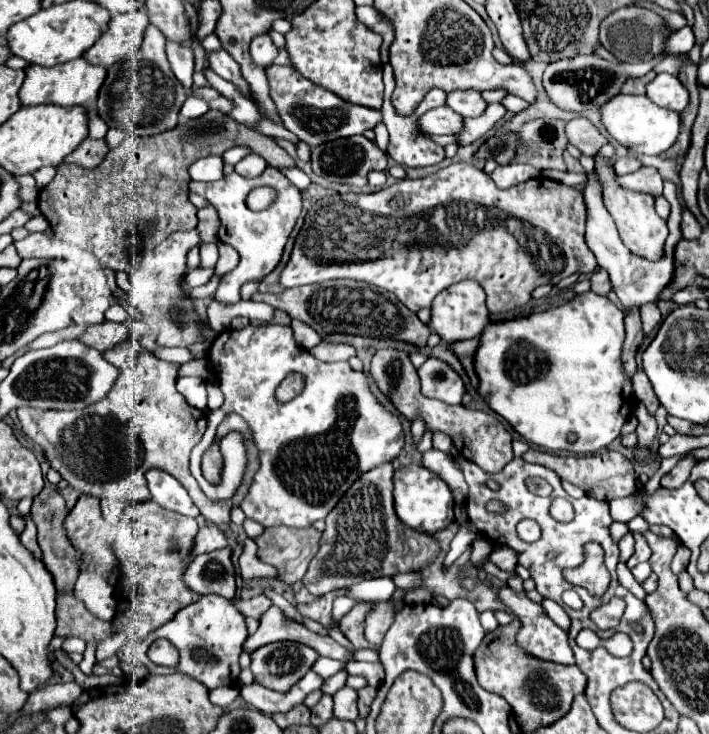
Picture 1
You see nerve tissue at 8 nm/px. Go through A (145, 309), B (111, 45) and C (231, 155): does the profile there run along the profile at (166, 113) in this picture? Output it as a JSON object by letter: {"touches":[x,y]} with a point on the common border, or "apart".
{"A":{"touches":[163,132]},"B":{"touches":[136,53]},"C":"apart"}

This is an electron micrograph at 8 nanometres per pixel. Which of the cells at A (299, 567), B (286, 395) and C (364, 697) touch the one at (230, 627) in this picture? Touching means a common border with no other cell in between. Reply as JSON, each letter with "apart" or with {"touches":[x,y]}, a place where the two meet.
{"A":"apart","B":"apart","C":"apart"}

